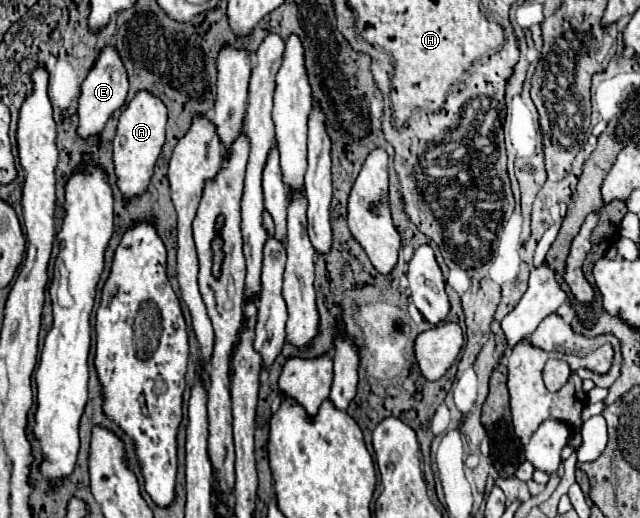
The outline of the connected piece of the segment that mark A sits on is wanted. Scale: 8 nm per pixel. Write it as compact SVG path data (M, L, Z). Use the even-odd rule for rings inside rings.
M139 91L119 117L117 135L113 139L113 163L117 175L117 187L125 199L141 197L153 177L155 161L165 143L165 121L167 109L159 97L153 97L147 91Z

